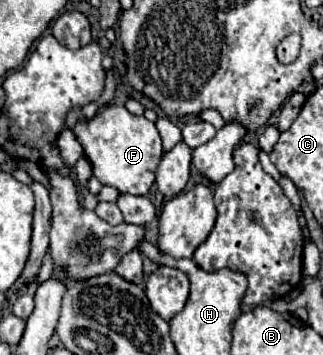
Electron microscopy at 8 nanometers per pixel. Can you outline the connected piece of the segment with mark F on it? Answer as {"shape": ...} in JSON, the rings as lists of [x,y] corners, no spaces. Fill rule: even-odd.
{"shape":[[[104,107],[88,123],[76,123],[76,139],[84,147],[84,155],[94,169],[94,177],[102,185],[116,187],[120,193],[146,195],[154,183],[154,171],[162,159],[162,141],[154,123],[146,117],[132,115],[126,107]]]}

